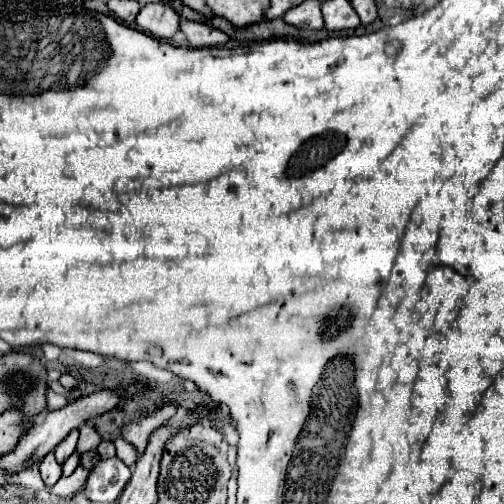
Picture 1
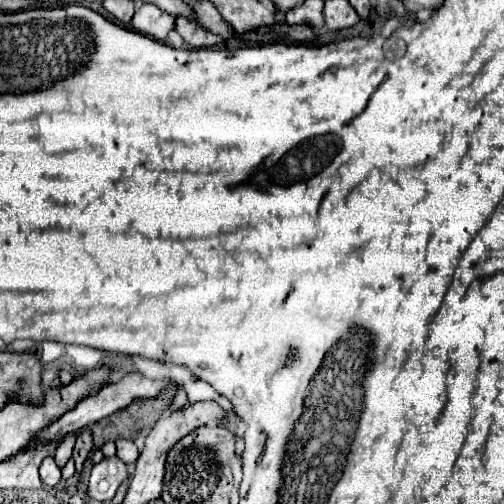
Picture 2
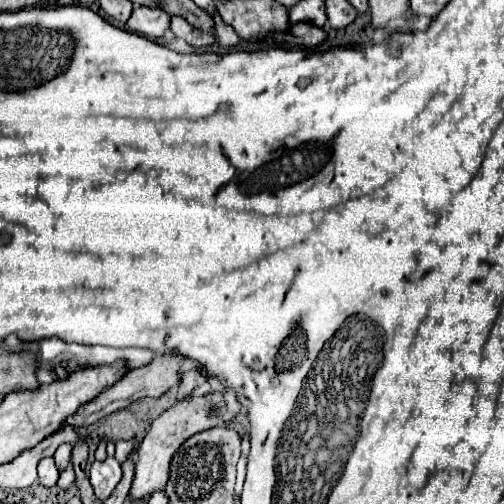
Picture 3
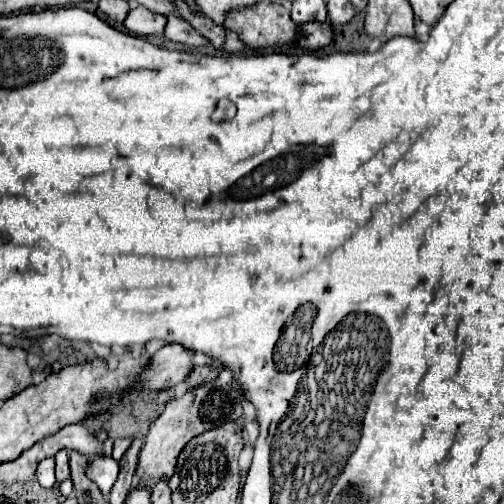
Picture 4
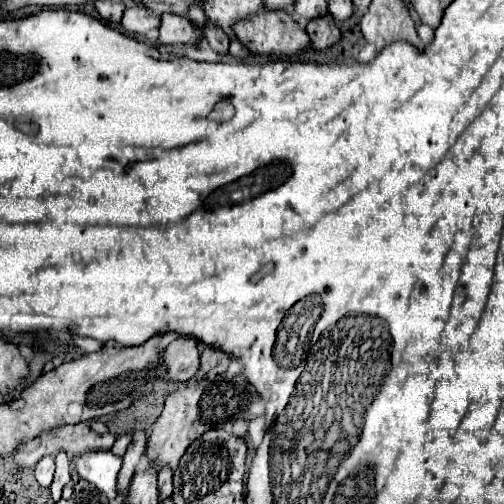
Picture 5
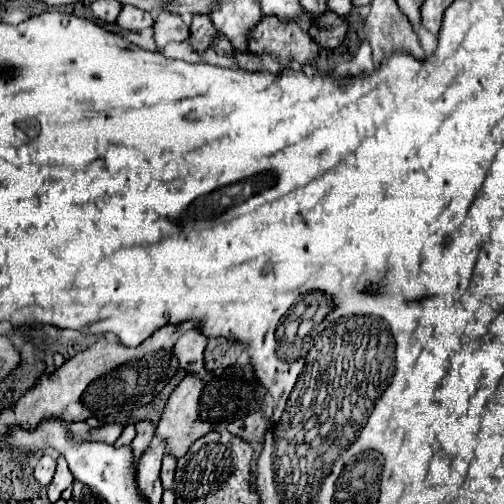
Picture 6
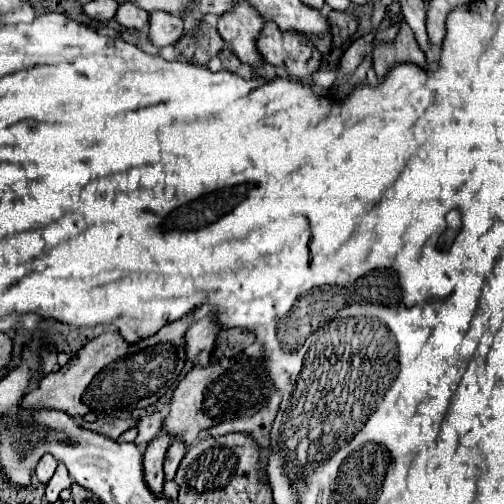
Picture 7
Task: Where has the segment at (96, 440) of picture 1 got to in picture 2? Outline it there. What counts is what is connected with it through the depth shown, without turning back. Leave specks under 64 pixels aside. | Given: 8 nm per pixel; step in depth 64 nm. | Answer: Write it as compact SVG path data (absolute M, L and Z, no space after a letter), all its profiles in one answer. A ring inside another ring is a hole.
M84 428L84 432L76 438L76 446L74 446L74 454L72 454L72 458L76 462L76 470L82 470L84 460L88 458L90 450L92 450L92 432L90 432L90 428Z

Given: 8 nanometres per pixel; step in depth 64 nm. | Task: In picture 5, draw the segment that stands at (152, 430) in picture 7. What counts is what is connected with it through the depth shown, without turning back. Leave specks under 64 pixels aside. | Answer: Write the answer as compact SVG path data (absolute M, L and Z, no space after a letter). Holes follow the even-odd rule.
M136 430L136 432L134 432L134 438L132 438L132 442L130 442L130 446L128 446L126 454L124 454L124 466L122 466L122 470L120 470L120 490L122 490L122 492L128 490L130 478L132 478L132 474L134 474L134 470L140 466L140 460L142 460L142 456L144 456L146 444L148 444L146 440L148 440L146 430L144 430L144 432L142 432L142 430Z

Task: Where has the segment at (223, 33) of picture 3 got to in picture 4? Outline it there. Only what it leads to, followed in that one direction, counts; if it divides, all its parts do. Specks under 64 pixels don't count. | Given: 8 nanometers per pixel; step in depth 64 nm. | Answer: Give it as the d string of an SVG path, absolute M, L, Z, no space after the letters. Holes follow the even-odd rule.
M226 30L226 44L224 44L224 50L226 50L228 54L238 54L238 52L244 52L244 48L246 48L246 46L238 40L236 32Z

